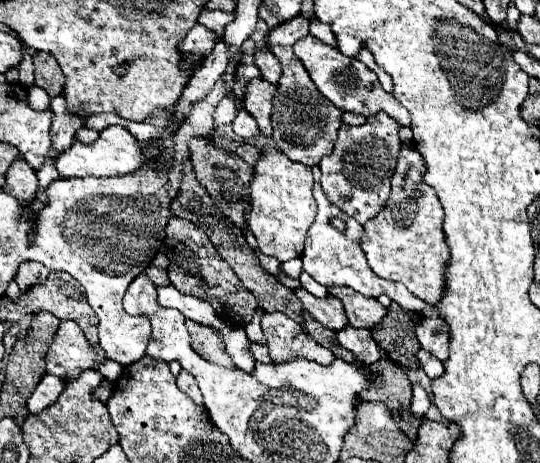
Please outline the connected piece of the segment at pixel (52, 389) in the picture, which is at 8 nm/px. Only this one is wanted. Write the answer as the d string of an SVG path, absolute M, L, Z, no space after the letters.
M52 374L42 376L42 380L36 386L36 390L32 392L32 396L26 402L30 414L38 414L44 408L48 408L50 404L54 404L62 390L64 390L64 384L62 384L62 380L58 376L52 376Z

